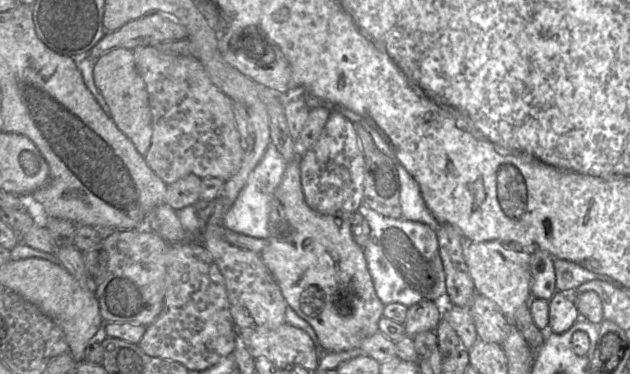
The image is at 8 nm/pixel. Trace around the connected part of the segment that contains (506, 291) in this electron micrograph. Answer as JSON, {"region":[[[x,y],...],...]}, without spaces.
{"region":[[[498,241],[466,242],[464,247],[464,258],[476,293],[492,300],[512,323],[519,308],[529,304],[532,298],[531,255],[513,248],[514,245],[502,244]]]}

